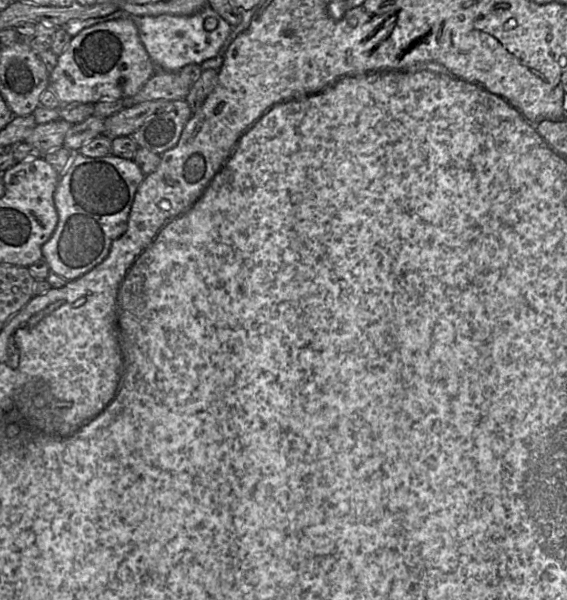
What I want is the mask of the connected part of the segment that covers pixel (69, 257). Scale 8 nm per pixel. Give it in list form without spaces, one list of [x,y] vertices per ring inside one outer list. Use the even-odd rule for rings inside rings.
[[[79,152],[73,153],[54,192],[59,215],[57,226],[41,248],[50,270],[68,281],[82,276],[102,262],[113,240],[126,232],[135,193],[145,178],[134,159],[113,154],[92,158]]]

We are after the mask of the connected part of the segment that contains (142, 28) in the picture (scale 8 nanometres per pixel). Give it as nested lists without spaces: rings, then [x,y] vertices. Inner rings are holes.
[[[209,4],[192,15],[179,16],[161,14],[158,16],[131,16],[135,21],[141,41],[149,56],[160,69],[167,72],[178,72],[188,64],[202,64],[218,55],[232,26],[223,19]],[[207,18],[218,20],[217,27],[211,32],[205,29]]]

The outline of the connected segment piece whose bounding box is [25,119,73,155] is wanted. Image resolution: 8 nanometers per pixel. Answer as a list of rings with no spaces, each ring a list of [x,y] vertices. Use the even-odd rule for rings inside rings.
[[[59,119],[44,124],[37,124],[26,137],[25,143],[37,148],[42,155],[64,146],[67,131],[73,124]]]

